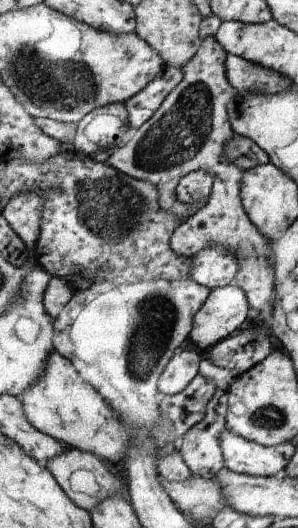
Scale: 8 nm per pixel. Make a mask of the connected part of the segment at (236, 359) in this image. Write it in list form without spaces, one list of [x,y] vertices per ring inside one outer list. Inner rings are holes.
[[[210,35],[204,39],[201,51],[184,67],[185,77],[178,89],[170,93],[170,96],[162,103],[161,109],[145,124],[138,129],[124,146],[118,148],[108,161],[121,173],[130,175],[150,183],[165,194],[161,200],[161,209],[164,210],[169,200],[177,198],[177,187],[181,180],[191,172],[205,170],[214,177],[212,193],[204,207],[194,215],[187,218],[176,228],[170,239],[171,249],[174,249],[176,257],[196,256],[200,251],[212,245],[222,245],[230,248],[239,258],[240,270],[235,278],[235,284],[245,291],[249,299],[249,307],[256,310],[261,318],[260,325],[238,333],[235,337],[228,337],[221,343],[214,345],[203,353],[204,358],[214,366],[227,370],[236,370],[239,375],[247,373],[272,354],[272,329],[270,327],[275,311],[273,307],[275,272],[273,269],[273,252],[269,247],[269,239],[266,238],[256,225],[250,220],[241,197],[241,180],[246,170],[239,169],[229,158],[226,158],[225,149],[229,148],[229,142],[235,138],[236,131],[232,123],[230,101],[235,97],[236,90],[230,84],[225,67],[227,52],[224,46],[218,42],[216,35]]]

